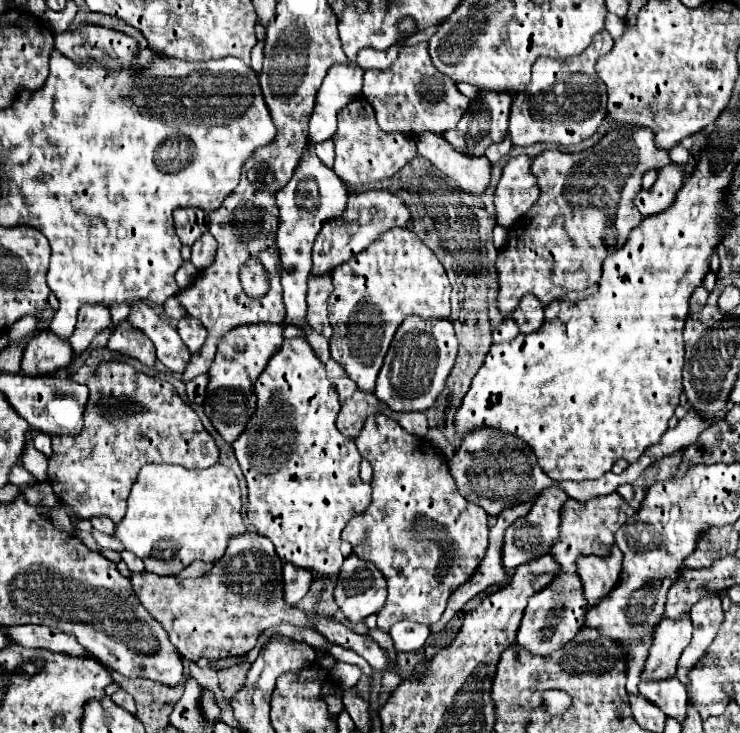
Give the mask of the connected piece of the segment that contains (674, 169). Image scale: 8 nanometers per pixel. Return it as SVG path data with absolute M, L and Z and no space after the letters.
M668 164L660 168L654 186L650 190L640 190L638 196L634 198L636 208L642 212L642 216L650 216L666 210L676 198L676 192L680 190L682 182L684 182L682 166Z

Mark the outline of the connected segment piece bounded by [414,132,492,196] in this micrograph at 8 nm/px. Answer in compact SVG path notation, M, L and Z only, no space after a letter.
M420 132L414 136L418 154L428 158L442 174L456 180L458 186L474 196L484 194L490 184L490 162L482 156L466 156L452 148L442 134Z

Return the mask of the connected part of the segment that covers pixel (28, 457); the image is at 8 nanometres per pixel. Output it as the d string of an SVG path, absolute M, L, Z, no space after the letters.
M26 432L26 452L22 454L22 466L38 480L38 482L46 482L46 470L48 470L48 458L38 452L34 446L32 446L32 438L34 438L34 432Z

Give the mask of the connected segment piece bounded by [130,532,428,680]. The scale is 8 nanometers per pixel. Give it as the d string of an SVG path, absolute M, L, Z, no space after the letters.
M246 532L230 538L226 554L200 578L176 580L174 576L156 576L144 572L132 574L130 582L142 606L164 626L170 642L186 660L218 660L226 656L248 654L256 646L256 638L260 636L260 632L278 624L312 628L328 642L354 650L356 654L366 658L366 662L378 672L394 668L402 680L410 680L414 676L420 678L416 666L428 660L424 654L418 652L398 652L396 656L388 656L388 652L382 650L372 638L356 634L334 616L304 612L296 606L286 606L282 560L278 560L278 554L274 552L270 540L260 534Z

